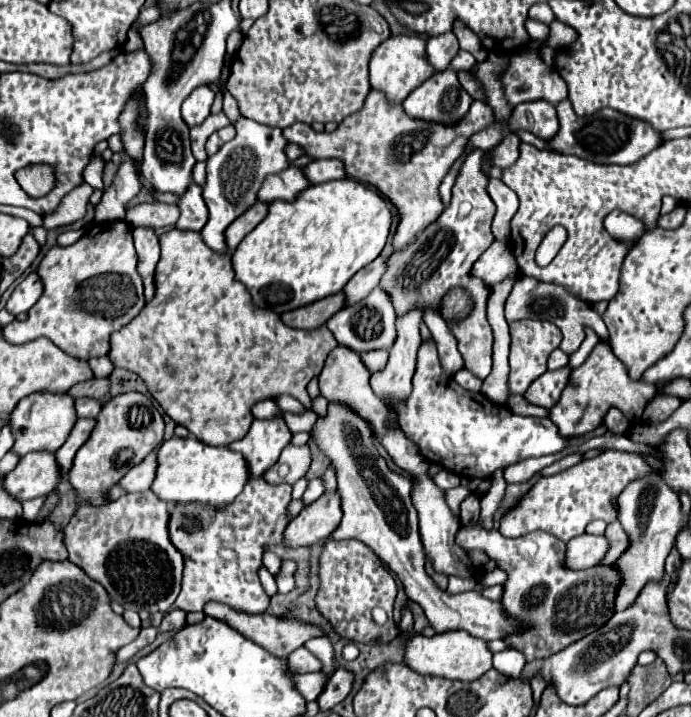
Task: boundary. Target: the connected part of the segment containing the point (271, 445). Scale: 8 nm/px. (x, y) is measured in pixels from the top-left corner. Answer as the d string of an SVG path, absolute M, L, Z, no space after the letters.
M255 419L249 433L227 445L233 451L239 451L247 465L249 465L249 477L261 477L269 467L273 467L283 451L285 445L291 441L291 433L283 419L269 419L261 421Z

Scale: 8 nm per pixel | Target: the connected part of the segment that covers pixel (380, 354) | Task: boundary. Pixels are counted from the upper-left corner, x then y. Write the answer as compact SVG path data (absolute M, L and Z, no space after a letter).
M385 349L369 351L369 353L361 355L361 359L363 359L363 363L367 365L367 369L369 369L371 373L377 373L377 371L381 371L381 369L385 367L385 363L387 363L387 351L385 351Z

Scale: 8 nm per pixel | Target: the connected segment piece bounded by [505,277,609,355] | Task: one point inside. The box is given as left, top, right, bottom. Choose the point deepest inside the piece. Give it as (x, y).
(529, 300)

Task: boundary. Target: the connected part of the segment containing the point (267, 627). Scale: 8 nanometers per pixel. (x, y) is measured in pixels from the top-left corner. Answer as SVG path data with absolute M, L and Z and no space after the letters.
M207 603L205 613L209 617L215 617L215 619L221 619L221 621L229 623L231 627L237 627L237 631L241 631L241 635L245 635L247 639L253 639L257 645L261 645L263 649L267 649L269 653L273 653L279 659L285 659L291 651L299 649L307 639L323 635L323 631L319 627L313 627L309 623L301 623L301 621L295 621L295 619L273 617L273 615L267 615L267 613L249 615L249 613L243 613L243 611L233 611L231 607L225 607L223 603Z

